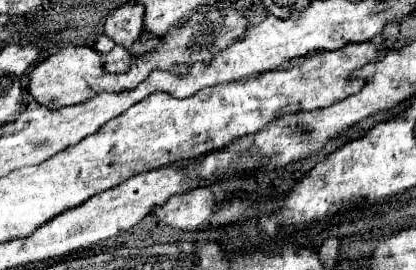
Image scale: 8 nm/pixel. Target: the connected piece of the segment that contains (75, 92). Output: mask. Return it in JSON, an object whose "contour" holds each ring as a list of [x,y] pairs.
{"contour":[[[69,46],[59,50],[57,54],[51,54],[33,68],[33,72],[29,74],[29,94],[33,96],[35,102],[51,110],[59,110],[71,104],[81,104],[83,100],[95,96],[87,88],[85,76],[101,76],[101,74],[103,74],[103,64],[99,52],[95,52],[89,46]]]}

